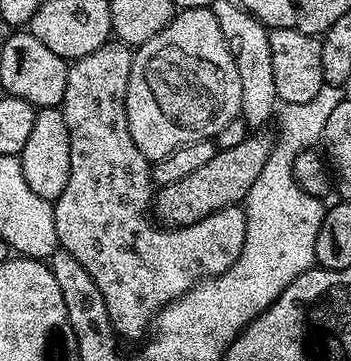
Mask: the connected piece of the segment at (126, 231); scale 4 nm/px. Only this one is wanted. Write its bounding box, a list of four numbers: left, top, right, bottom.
[52,40,246,339]

